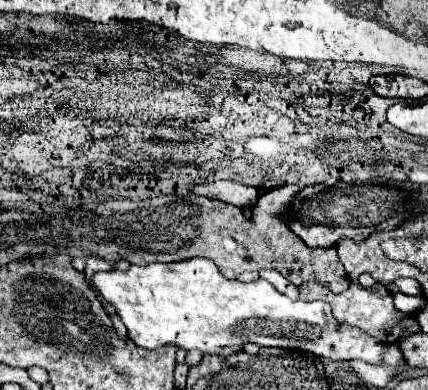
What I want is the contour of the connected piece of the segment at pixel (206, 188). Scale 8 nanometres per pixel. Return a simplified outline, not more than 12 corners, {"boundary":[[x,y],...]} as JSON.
{"boundary":[[237,181],[197,185],[207,195],[237,207],[253,207],[259,189]]}

